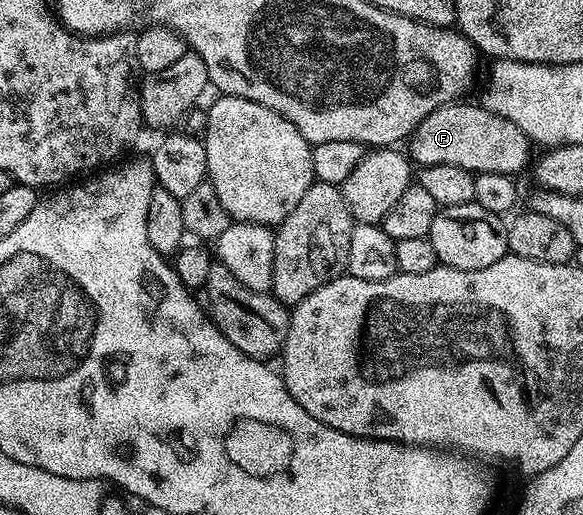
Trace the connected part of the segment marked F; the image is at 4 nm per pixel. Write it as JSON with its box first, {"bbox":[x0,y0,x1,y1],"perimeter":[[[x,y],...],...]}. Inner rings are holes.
{"bbox":[407,103,529,177],"perimeter":[[[464,103],[444,104],[434,114],[422,118],[407,141],[407,155],[420,166],[462,166],[462,170],[473,174],[515,177],[529,163],[528,136],[514,122],[506,122],[506,118],[494,114],[483,103]]]}

